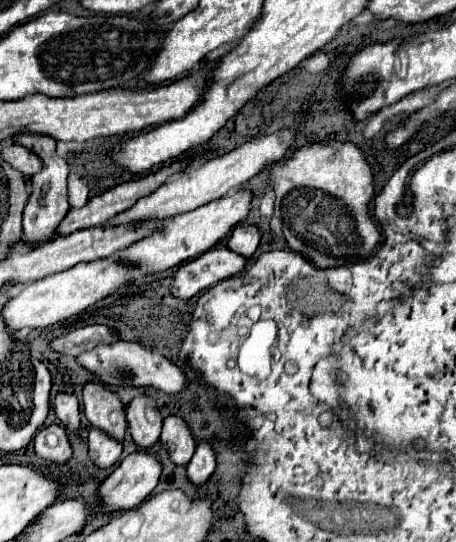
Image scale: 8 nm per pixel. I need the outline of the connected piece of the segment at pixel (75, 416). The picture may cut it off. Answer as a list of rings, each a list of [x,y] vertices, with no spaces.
[[[58,393],[54,399],[54,411],[56,411],[56,417],[62,421],[62,425],[68,431],[78,435],[78,431],[80,431],[80,407],[78,407],[76,395]]]

